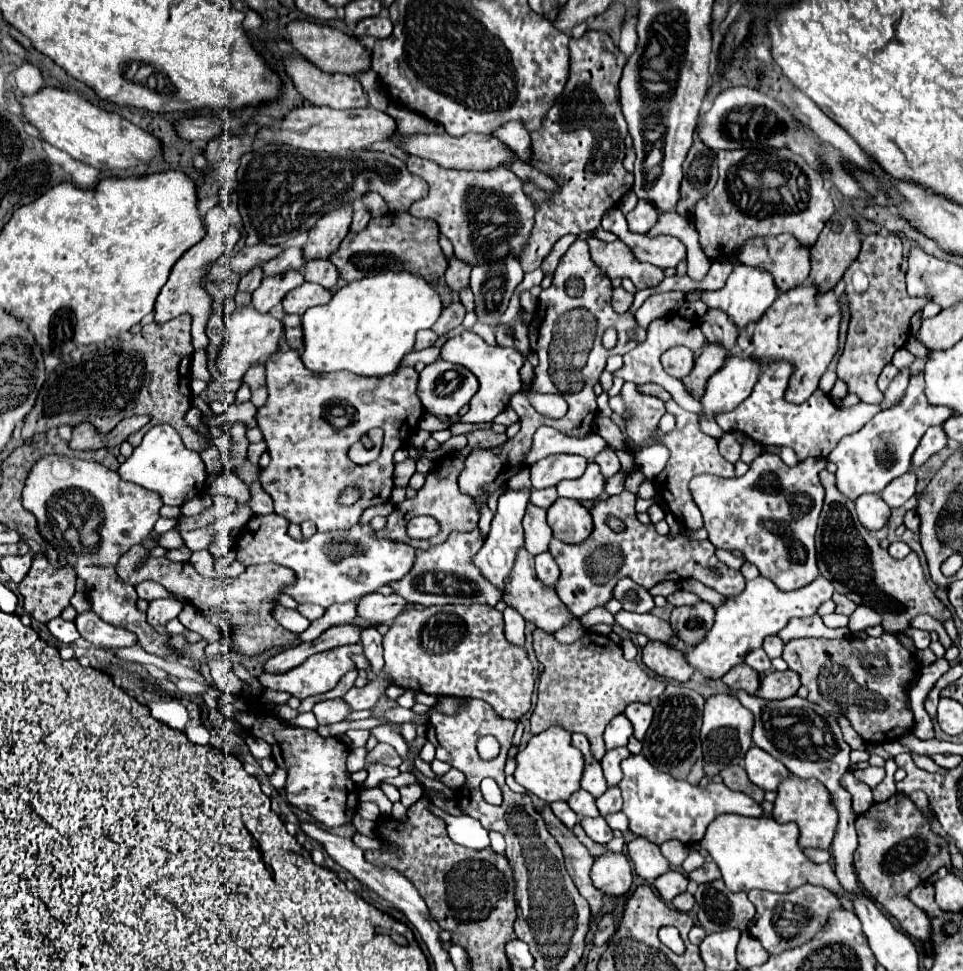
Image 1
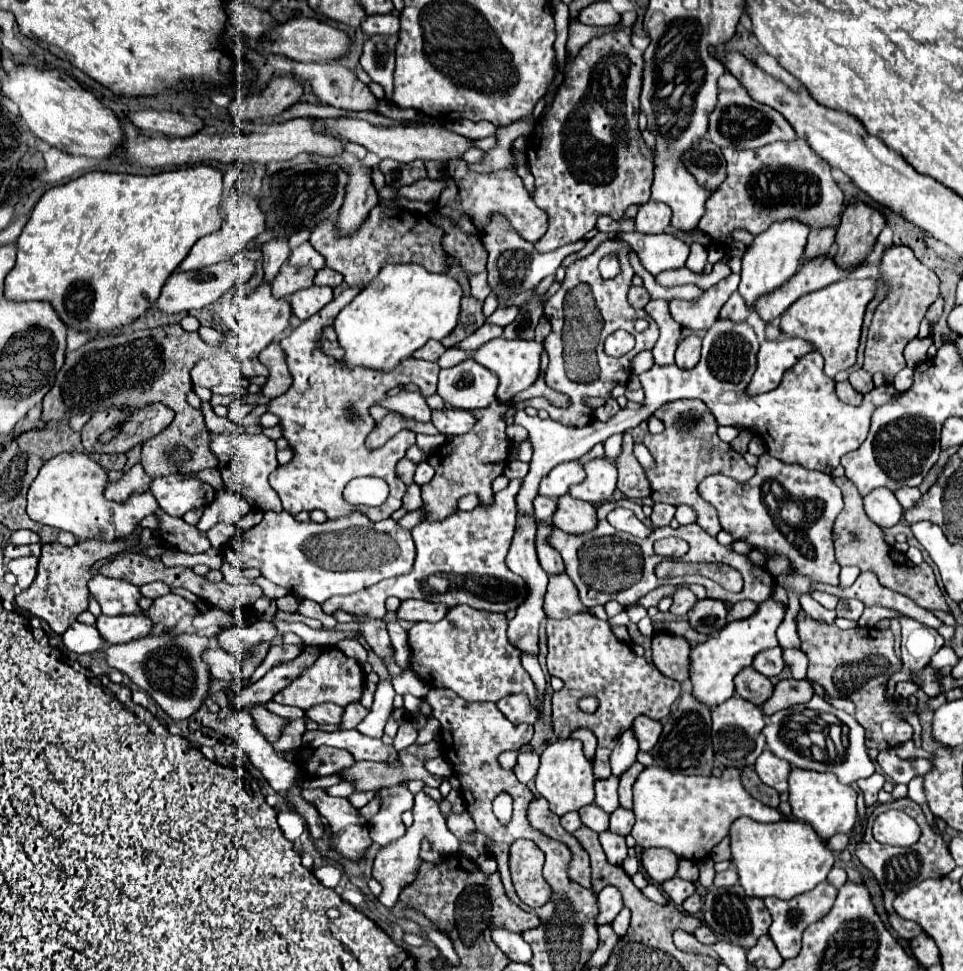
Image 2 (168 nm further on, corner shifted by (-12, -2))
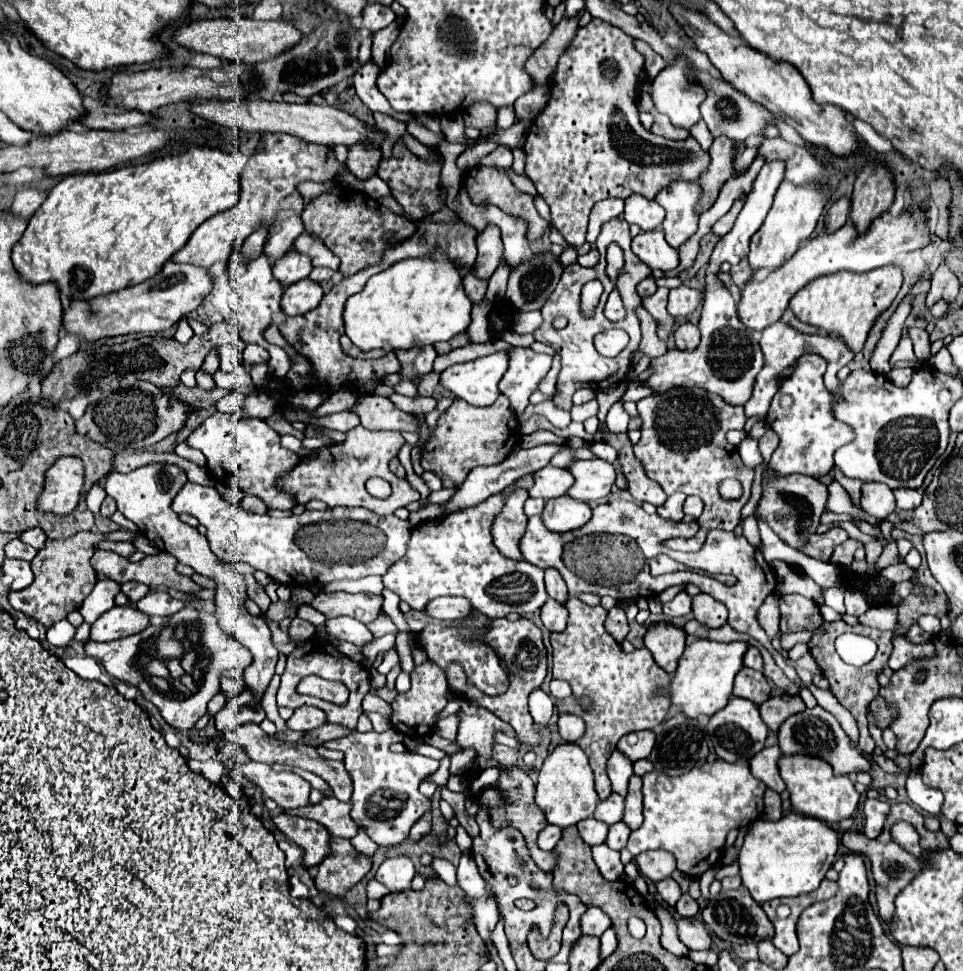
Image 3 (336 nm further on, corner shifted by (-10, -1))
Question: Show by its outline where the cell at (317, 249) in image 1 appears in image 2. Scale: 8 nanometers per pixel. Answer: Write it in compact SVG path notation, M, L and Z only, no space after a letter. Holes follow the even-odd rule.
M359 159L349 167L349 183L345 187L345 201L339 209L339 231L355 231L365 215L379 203L377 189L371 179L371 169Z

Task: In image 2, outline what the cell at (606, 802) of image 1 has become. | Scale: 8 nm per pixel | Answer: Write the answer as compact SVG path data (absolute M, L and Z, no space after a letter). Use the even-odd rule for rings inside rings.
M619 807L613 815L611 815L611 825L609 825L609 831L615 833L615 835L621 835L621 837L627 837L631 833L631 827L635 823L635 815L633 811L627 811L623 807Z

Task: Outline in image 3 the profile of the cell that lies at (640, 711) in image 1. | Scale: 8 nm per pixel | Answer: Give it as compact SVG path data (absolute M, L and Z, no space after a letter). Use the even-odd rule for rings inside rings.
M641 730L637 734L627 734L625 738L621 738L621 742L617 744L617 748L631 760L641 760L647 758L651 754L651 748L655 744L655 732L651 730Z

